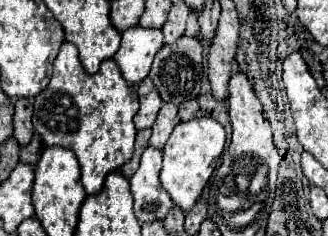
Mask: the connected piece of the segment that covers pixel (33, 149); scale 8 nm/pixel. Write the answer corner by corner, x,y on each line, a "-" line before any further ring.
34,133
32,141
20,149
20,161
28,165
36,165
40,159
40,151
42,151
42,141
40,141
40,135

